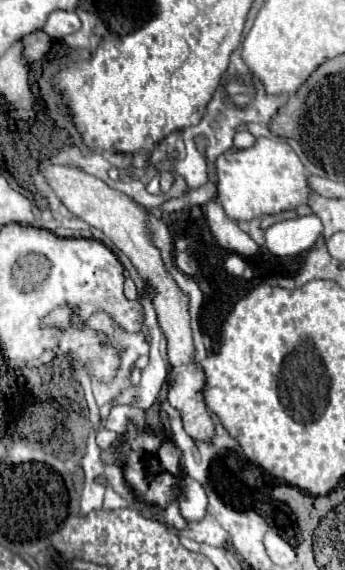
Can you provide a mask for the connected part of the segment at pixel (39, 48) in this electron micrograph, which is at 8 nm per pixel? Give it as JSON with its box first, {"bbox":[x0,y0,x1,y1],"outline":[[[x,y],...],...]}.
{"bbox":[20,30,54,66],"outline":[[[36,30],[28,36],[24,36],[20,40],[20,44],[22,44],[22,58],[26,60],[26,64],[30,66],[30,64],[46,58],[46,54],[52,50],[52,42],[54,42],[54,38],[48,36],[44,30]]]}

